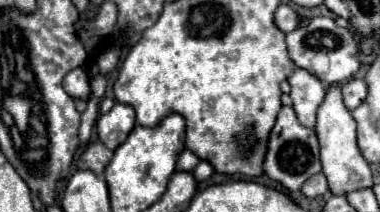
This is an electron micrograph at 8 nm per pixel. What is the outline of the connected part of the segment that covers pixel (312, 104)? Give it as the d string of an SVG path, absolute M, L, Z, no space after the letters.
M295 69L295 73L289 77L289 83L291 83L289 95L293 99L297 119L301 121L301 125L315 127L317 109L327 95L327 85L303 69Z

